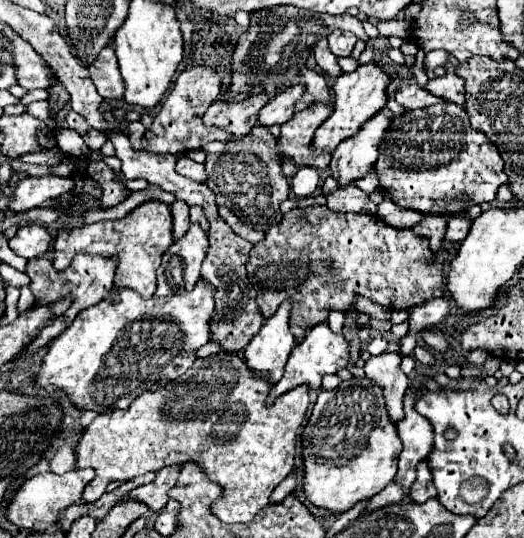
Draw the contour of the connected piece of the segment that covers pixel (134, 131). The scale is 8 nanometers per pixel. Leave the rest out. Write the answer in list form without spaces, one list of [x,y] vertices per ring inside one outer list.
[[[139,121],[129,123],[127,133],[129,133],[129,139],[131,139],[133,149],[135,149],[135,151],[143,151],[143,145],[141,145],[141,137],[145,135],[145,127],[143,127],[143,123],[139,123]]]

